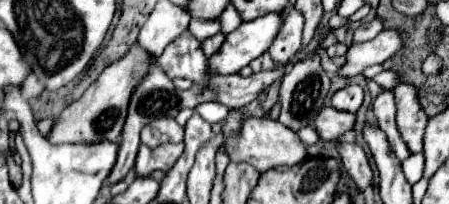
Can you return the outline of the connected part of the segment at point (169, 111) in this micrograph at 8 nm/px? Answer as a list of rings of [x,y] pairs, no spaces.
[[[154,61],[130,97],[128,117],[126,117],[126,123],[122,129],[122,141],[118,143],[118,157],[116,157],[116,163],[114,163],[112,173],[108,177],[108,183],[112,185],[112,183],[122,181],[126,177],[126,173],[134,167],[134,159],[136,159],[136,153],[140,147],[140,131],[144,125],[148,125],[148,121],[154,121],[156,117],[176,117],[180,109],[186,109],[186,107],[194,109],[198,103],[204,103],[210,99],[212,97],[204,97],[204,93],[200,93],[200,89],[196,89],[196,85],[192,85],[192,89],[188,89],[188,91],[176,89],[174,83],[164,75],[160,65]]]

